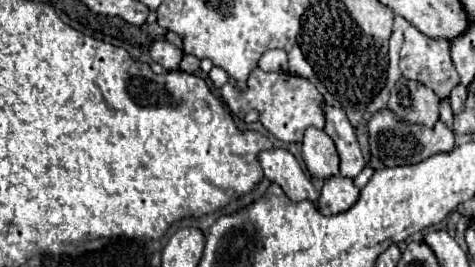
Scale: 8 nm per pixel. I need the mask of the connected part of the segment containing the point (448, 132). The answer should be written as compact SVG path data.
M390 108L378 110L368 120L368 148L370 154L376 156L384 166L404 166L404 164L418 164L432 154L448 152L454 148L454 132L442 120L436 122L434 128L410 124L404 118L398 118Z

